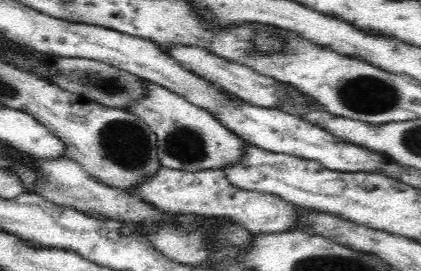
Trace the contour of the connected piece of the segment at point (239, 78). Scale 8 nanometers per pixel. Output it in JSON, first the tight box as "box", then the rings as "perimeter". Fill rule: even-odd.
{"box":[162,46,283,109],"perimeter":[[[171,46],[169,49],[162,48],[162,50],[166,51],[173,59],[179,60],[179,63],[183,64],[182,66],[186,67],[189,71],[194,71],[197,75],[201,75],[212,83],[216,83],[218,87],[225,89],[229,94],[247,103],[275,109],[277,103],[279,103],[279,99],[283,99],[283,88],[281,88],[280,81],[259,75],[245,65],[231,63],[198,47]]]}

